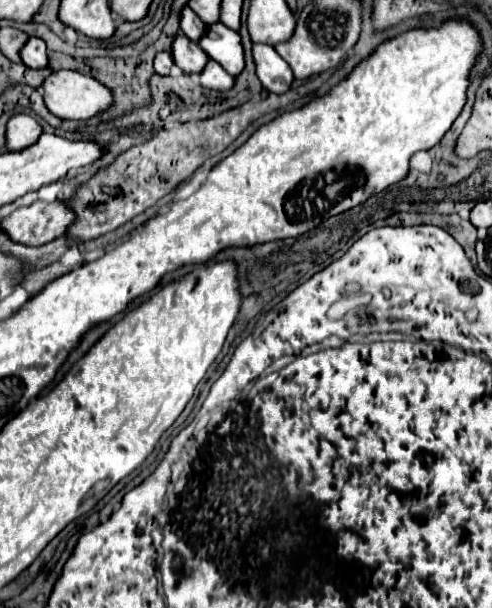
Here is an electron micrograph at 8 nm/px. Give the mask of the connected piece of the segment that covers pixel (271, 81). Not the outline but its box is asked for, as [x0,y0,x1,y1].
[253,44,295,94]

